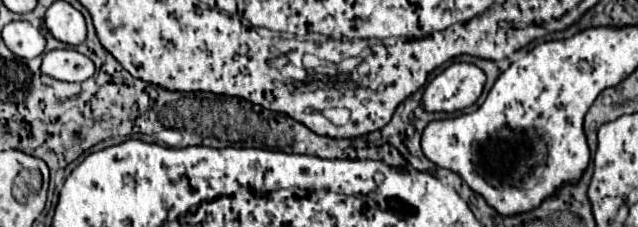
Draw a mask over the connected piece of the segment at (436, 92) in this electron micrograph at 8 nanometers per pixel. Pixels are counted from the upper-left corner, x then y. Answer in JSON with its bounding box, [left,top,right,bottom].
[422,63,486,111]

